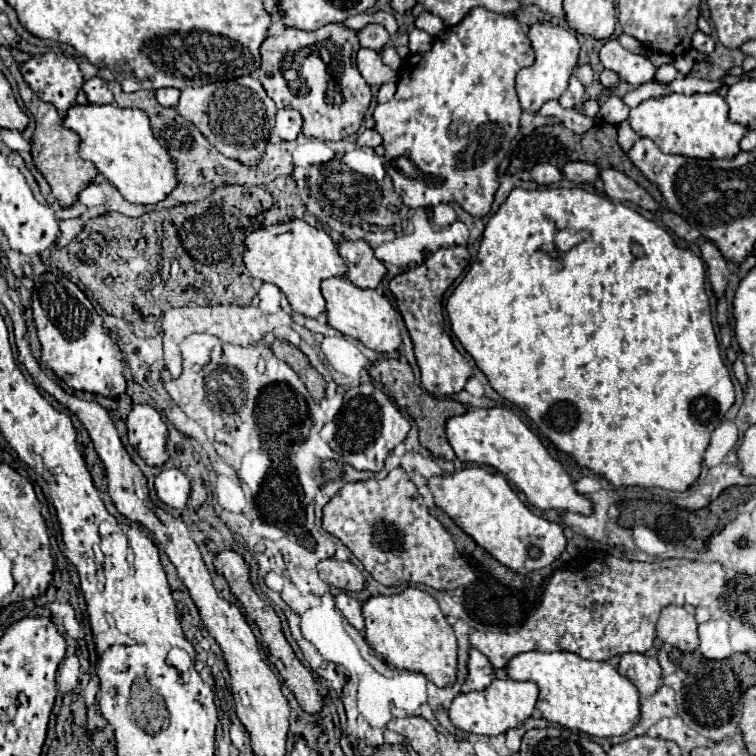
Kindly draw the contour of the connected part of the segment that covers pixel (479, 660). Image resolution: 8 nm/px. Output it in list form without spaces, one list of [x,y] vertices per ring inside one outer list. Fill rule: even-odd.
[[[475,648],[469,650],[469,660],[467,660],[467,678],[465,684],[469,686],[469,690],[483,690],[487,688],[493,680],[495,680],[495,672],[493,666],[489,664],[489,660]]]

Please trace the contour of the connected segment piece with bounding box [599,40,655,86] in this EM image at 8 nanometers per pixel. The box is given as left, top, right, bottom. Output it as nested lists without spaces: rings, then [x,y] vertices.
[[[607,40],[599,50],[599,58],[605,68],[617,72],[623,80],[635,86],[645,84],[655,76],[655,66],[647,56],[631,54],[617,40]]]

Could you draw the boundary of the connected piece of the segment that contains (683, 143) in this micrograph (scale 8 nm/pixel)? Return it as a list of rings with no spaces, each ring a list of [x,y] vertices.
[[[667,94],[661,98],[643,100],[631,108],[629,124],[637,136],[651,138],[665,154],[681,154],[691,158],[733,158],[741,148],[739,140],[747,134],[747,128],[727,118],[729,106],[717,94]]]

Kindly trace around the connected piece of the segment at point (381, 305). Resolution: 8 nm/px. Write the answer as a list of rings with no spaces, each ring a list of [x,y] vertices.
[[[333,276],[333,278],[323,280],[321,292],[327,302],[325,314],[327,314],[329,326],[337,328],[345,336],[357,338],[359,342],[363,342],[367,348],[371,348],[375,352],[393,354],[399,350],[401,334],[399,334],[399,326],[397,326],[397,310],[377,290],[359,288],[359,286],[351,284],[351,280],[347,280],[345,276]]]

